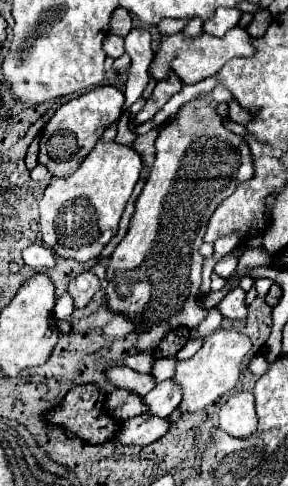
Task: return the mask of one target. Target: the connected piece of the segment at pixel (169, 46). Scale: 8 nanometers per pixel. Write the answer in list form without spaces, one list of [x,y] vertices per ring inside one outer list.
[[[242,27],[230,29],[224,37],[212,37],[208,33],[204,33],[200,37],[184,37],[182,33],[176,33],[170,37],[162,37],[160,49],[150,65],[150,71],[156,81],[166,79],[166,73],[170,69],[174,69],[176,75],[182,79],[182,83],[198,83],[210,75],[216,75],[226,61],[230,61],[234,57],[250,57],[252,53],[254,53],[252,37]]]

